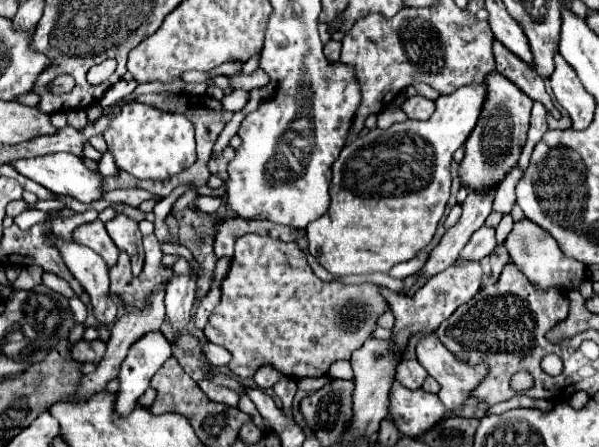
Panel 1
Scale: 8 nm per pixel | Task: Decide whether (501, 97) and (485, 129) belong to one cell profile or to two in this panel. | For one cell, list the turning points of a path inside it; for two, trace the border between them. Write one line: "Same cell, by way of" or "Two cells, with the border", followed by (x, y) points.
Same cell, by way of (499, 115)

